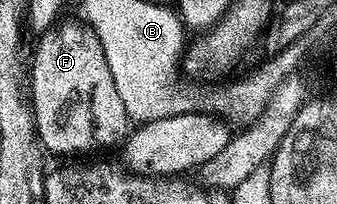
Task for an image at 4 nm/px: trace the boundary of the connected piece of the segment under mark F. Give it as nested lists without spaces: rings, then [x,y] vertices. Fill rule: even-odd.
[[[92,30],[42,33],[29,66],[29,97],[38,141],[49,153],[79,154],[126,139],[131,124],[114,80],[115,72]]]

